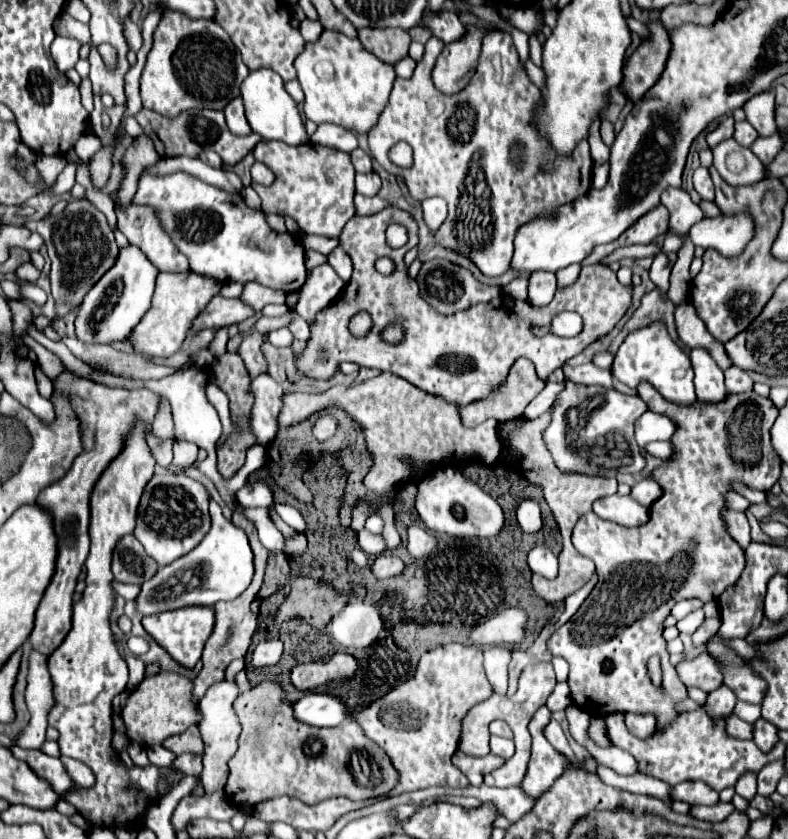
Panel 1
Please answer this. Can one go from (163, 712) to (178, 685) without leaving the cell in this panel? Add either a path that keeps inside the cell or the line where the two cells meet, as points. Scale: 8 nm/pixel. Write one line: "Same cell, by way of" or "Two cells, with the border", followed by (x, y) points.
Same cell, by way of (162, 694)

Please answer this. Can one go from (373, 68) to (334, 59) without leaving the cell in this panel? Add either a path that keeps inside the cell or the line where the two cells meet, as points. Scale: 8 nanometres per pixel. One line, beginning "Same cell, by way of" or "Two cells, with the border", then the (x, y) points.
Same cell, by way of (353, 64)

